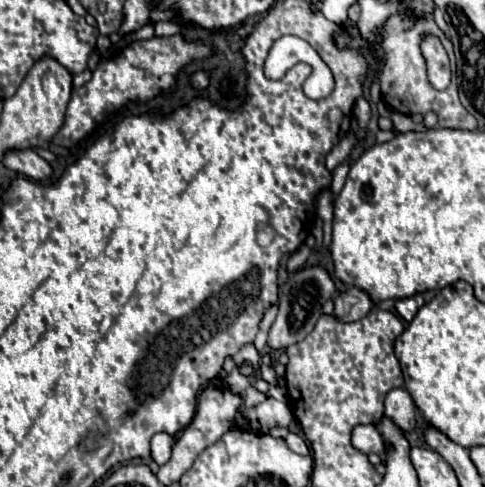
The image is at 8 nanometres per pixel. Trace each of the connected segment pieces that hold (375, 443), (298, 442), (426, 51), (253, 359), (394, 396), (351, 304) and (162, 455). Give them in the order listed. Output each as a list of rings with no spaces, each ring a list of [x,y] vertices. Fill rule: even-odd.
[[[358,424],[352,430],[352,446],[364,454],[384,454],[382,448],[382,436],[378,436],[378,430],[372,424]]]
[[[290,432],[288,436],[286,436],[286,444],[288,444],[288,446],[290,446],[292,450],[294,450],[294,452],[298,452],[298,454],[301,455],[310,454],[310,450],[309,447],[306,446],[306,442],[304,442],[304,440],[300,438],[300,436],[296,436],[296,434],[292,434],[292,432]]]
[[[424,36],[420,42],[422,56],[428,68],[428,80],[436,90],[444,90],[450,84],[450,64],[446,50],[438,36]]]
[[[244,344],[244,346],[236,352],[234,360],[236,360],[238,366],[240,366],[242,362],[250,362],[254,370],[258,370],[258,366],[260,366],[260,354],[258,354],[258,350],[256,350],[254,344]]]
[[[394,388],[386,394],[386,416],[390,416],[404,432],[416,428],[416,406],[406,388]]]
[[[348,288],[346,292],[342,292],[336,298],[336,308],[334,308],[334,316],[338,316],[340,320],[360,320],[364,318],[376,304],[372,302],[372,298],[362,290],[362,288]]]
[[[158,432],[158,434],[152,438],[152,458],[154,458],[158,464],[166,464],[166,460],[170,458],[172,444],[174,444],[174,438],[172,438],[170,434]]]

